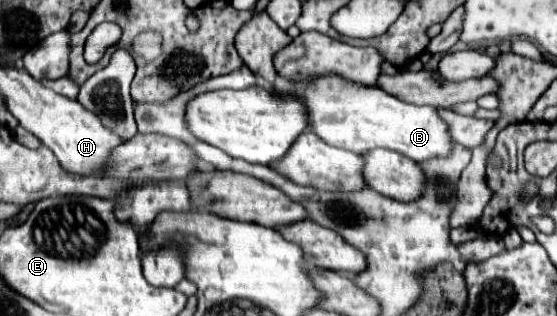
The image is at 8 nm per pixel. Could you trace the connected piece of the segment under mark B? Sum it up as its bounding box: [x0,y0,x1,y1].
[295,78,451,162]

